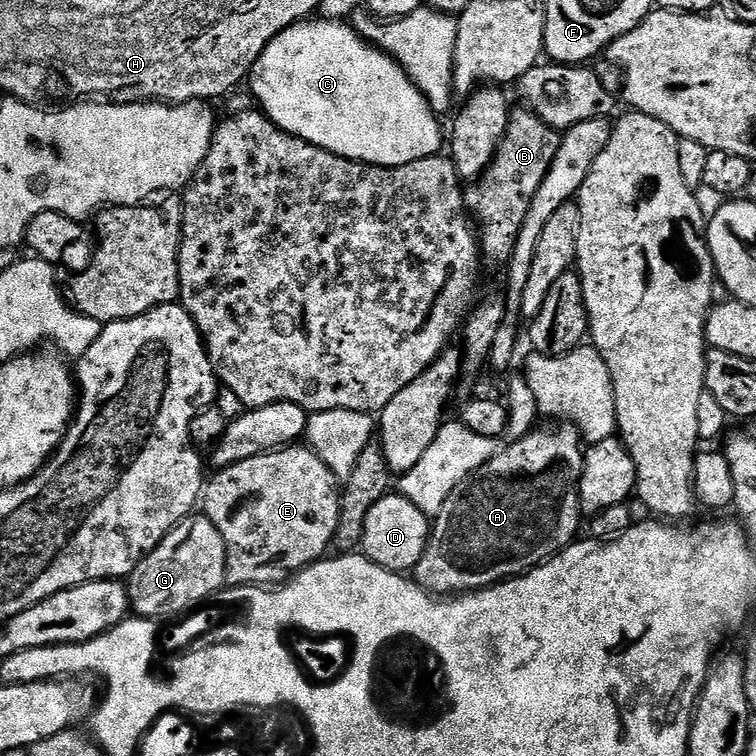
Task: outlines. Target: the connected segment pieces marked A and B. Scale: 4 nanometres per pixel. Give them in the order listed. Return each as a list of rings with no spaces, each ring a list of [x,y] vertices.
[[[557,422],[549,428],[537,427],[527,436],[520,440],[513,440],[506,446],[501,447],[496,455],[492,456],[480,469],[472,476],[468,476],[464,481],[452,491],[446,498],[445,504],[441,506],[439,512],[434,516],[434,523],[430,528],[428,545],[424,551],[424,557],[416,563],[414,569],[415,583],[419,584],[425,592],[429,594],[463,594],[466,592],[478,592],[482,588],[490,588],[494,584],[500,584],[503,580],[510,580],[518,576],[523,576],[531,568],[537,568],[539,564],[545,563],[552,559],[557,552],[564,551],[569,544],[577,539],[576,531],[580,528],[580,472],[584,468],[584,453],[580,429],[573,423]]]
[[[526,108],[513,109],[509,115],[507,133],[503,136],[490,168],[478,183],[463,191],[465,207],[473,219],[478,220],[478,247],[481,259],[487,265],[507,265],[534,194],[553,164],[560,138],[561,133],[539,119],[534,112]]]

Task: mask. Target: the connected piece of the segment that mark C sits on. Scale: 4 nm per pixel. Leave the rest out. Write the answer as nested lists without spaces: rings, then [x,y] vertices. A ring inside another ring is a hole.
[[[309,18],[300,21],[298,24],[292,24],[286,30],[282,30],[266,46],[266,50],[262,50],[262,54],[258,59],[252,63],[246,84],[247,87],[252,87],[252,96],[260,103],[257,104],[259,111],[263,112],[277,128],[280,128],[283,132],[290,133],[292,136],[298,137],[300,140],[310,142],[330,154],[338,154],[347,160],[357,160],[360,164],[373,164],[379,168],[406,166],[410,162],[418,162],[422,158],[430,158],[431,156],[437,155],[443,149],[440,147],[443,144],[445,147],[446,144],[445,133],[444,136],[440,133],[441,117],[433,112],[432,107],[428,104],[428,100],[417,90],[416,84],[404,73],[400,64],[392,59],[387,52],[381,52],[375,44],[369,44],[357,29],[355,32],[348,25],[348,22],[327,18]]]

